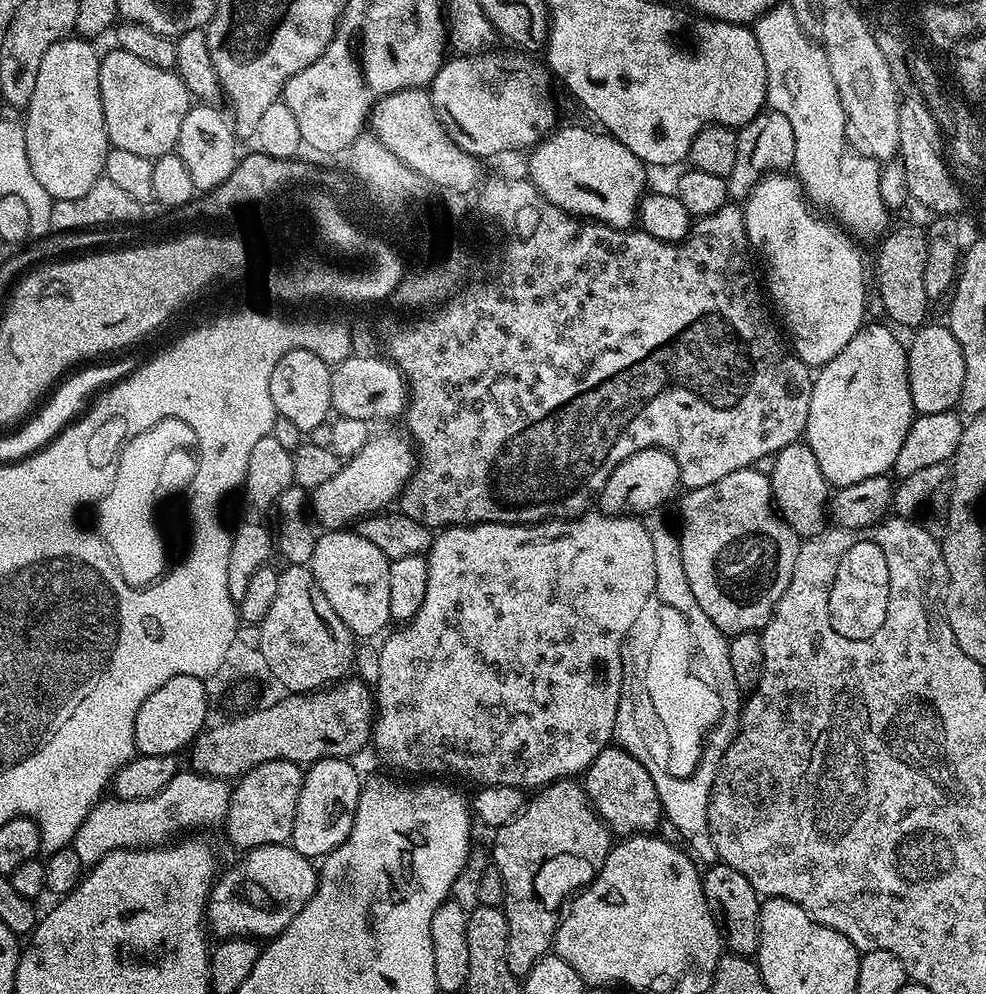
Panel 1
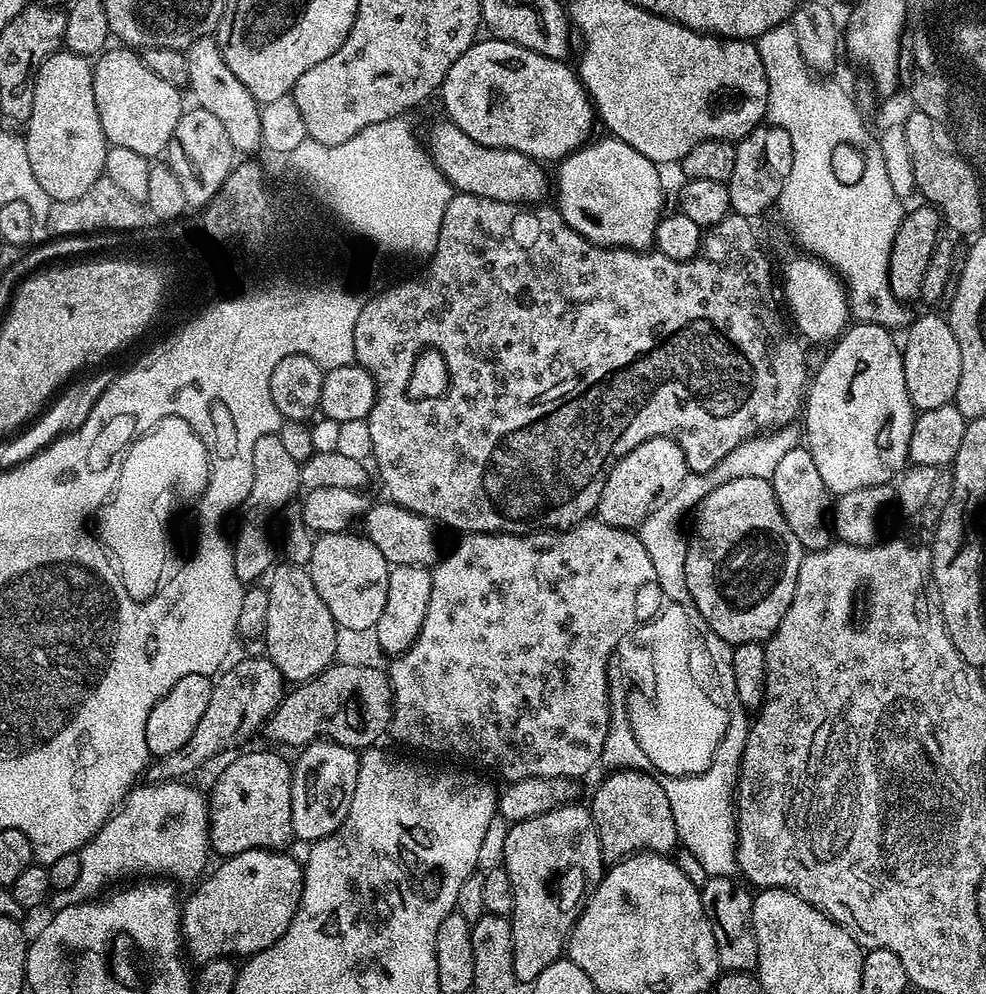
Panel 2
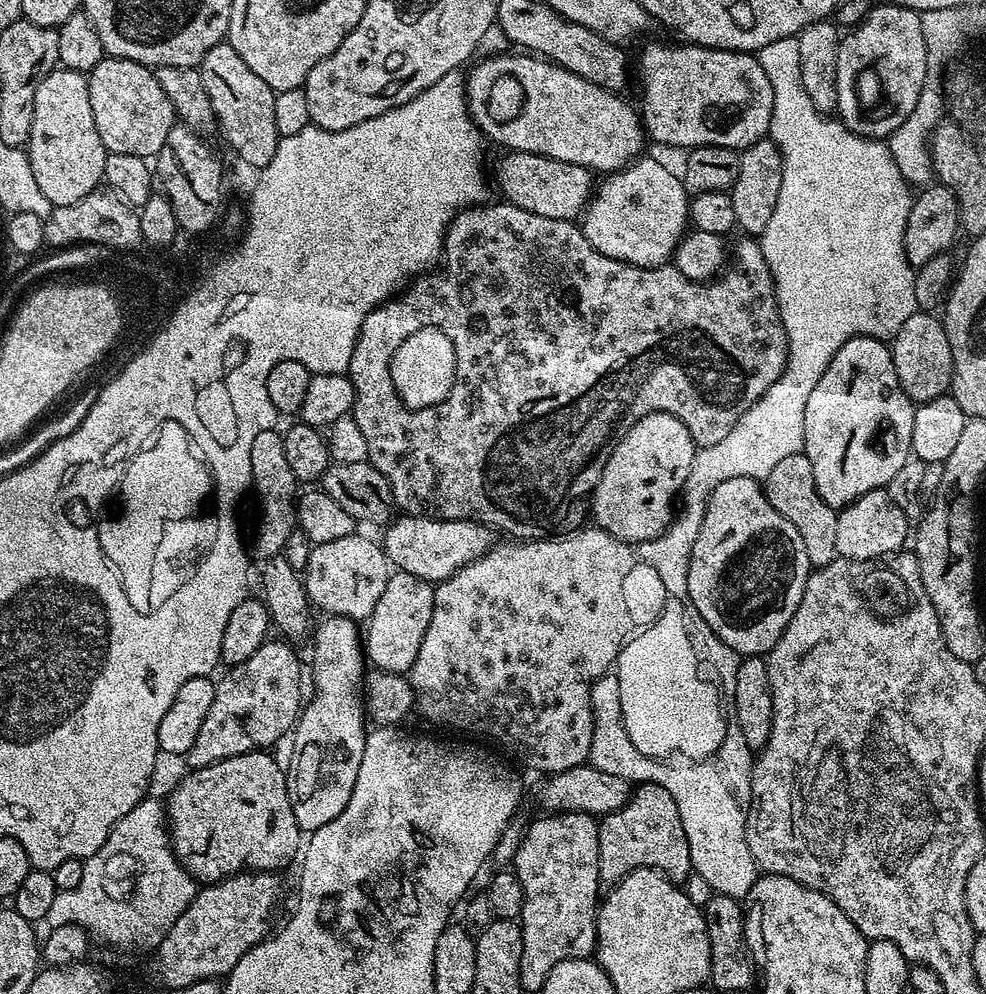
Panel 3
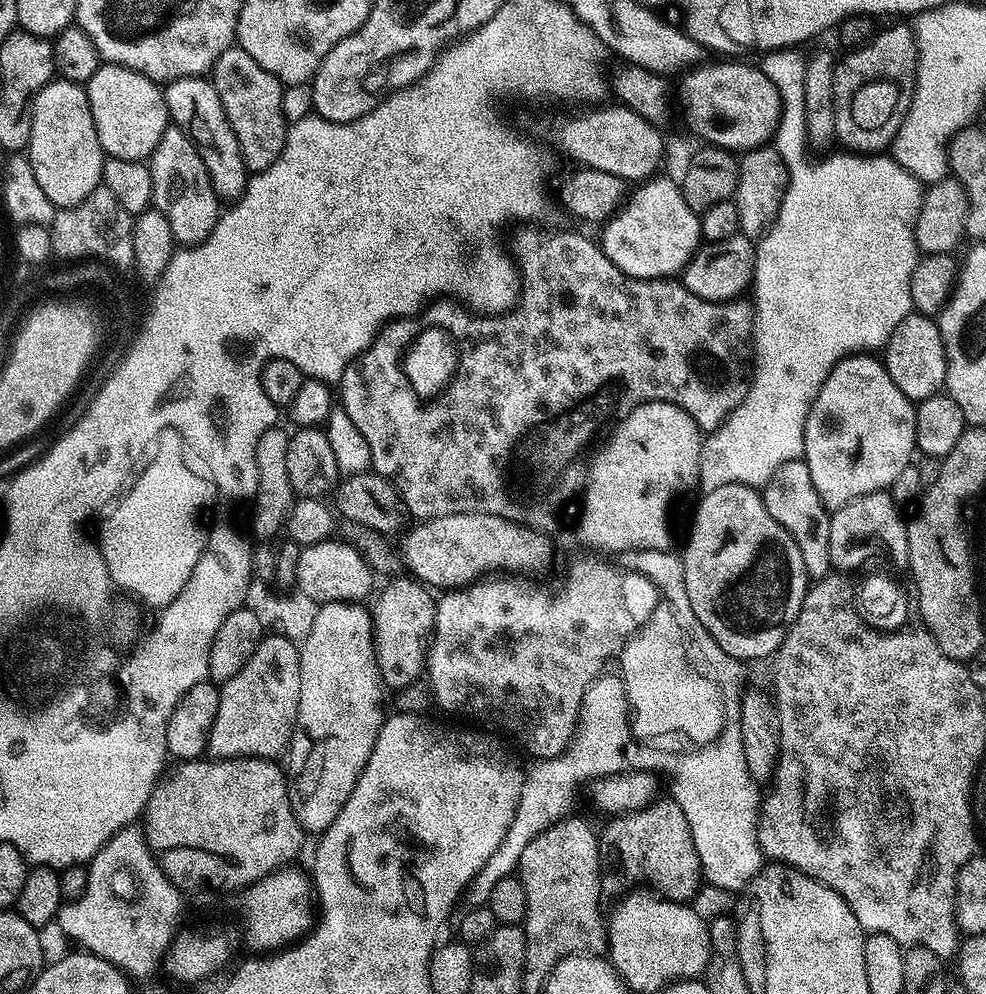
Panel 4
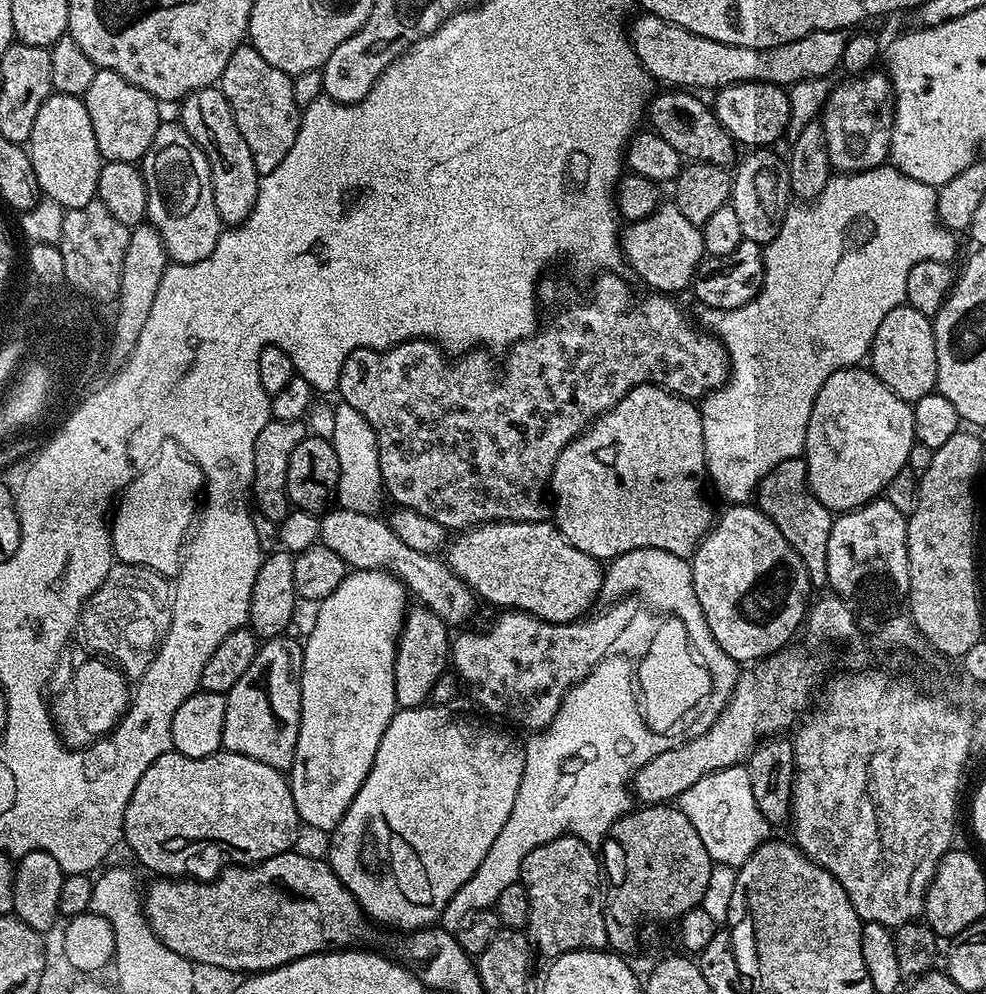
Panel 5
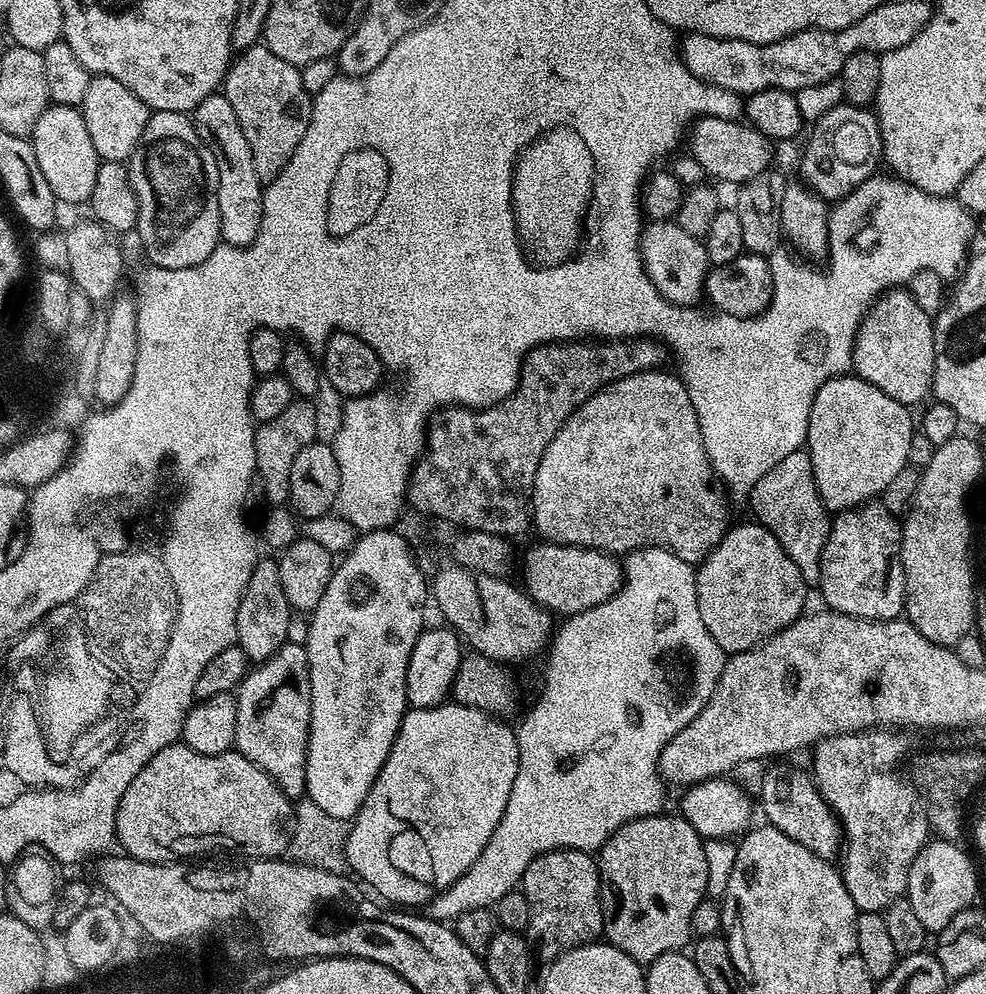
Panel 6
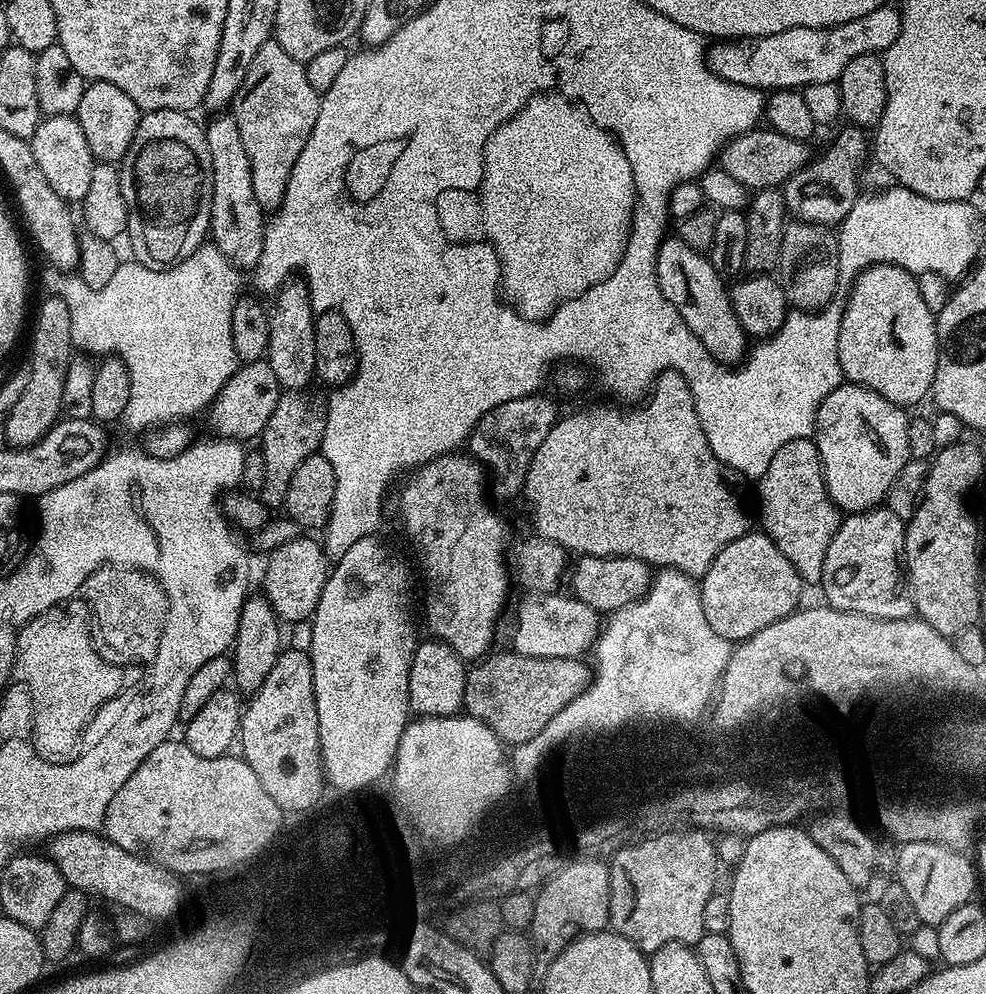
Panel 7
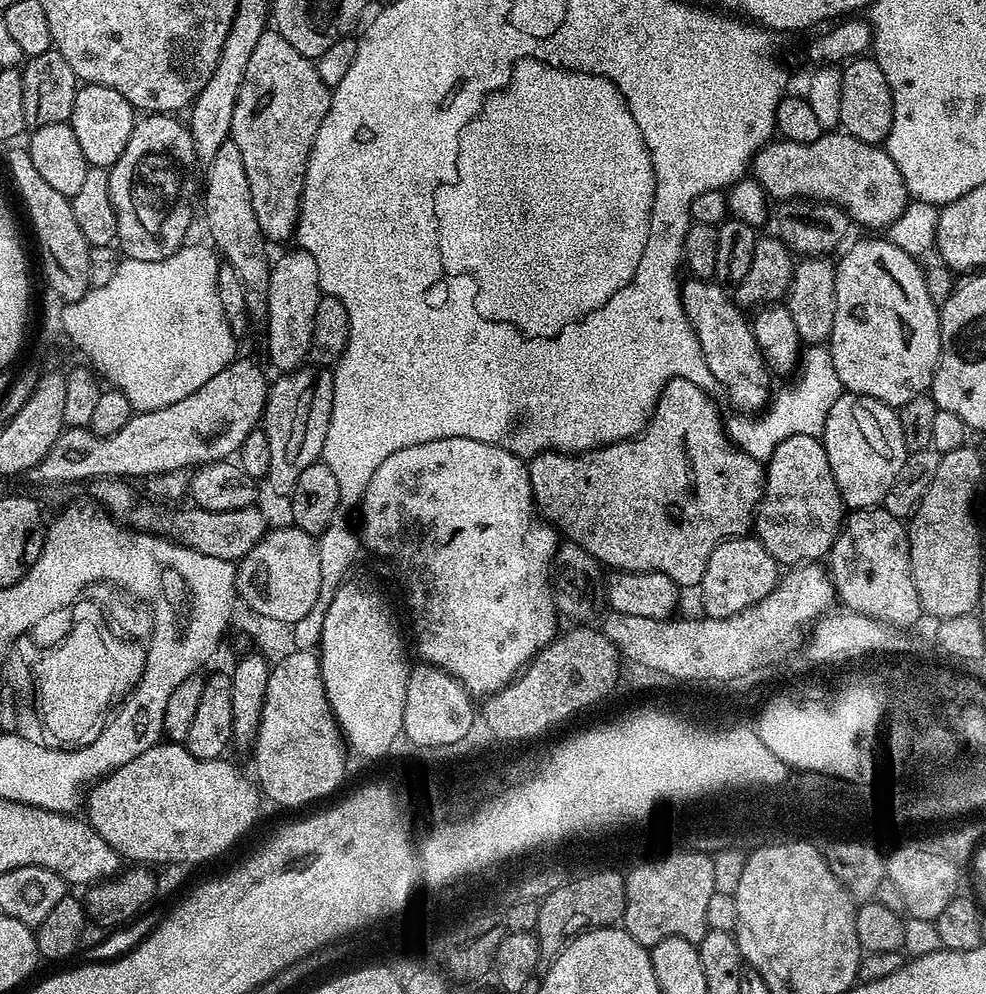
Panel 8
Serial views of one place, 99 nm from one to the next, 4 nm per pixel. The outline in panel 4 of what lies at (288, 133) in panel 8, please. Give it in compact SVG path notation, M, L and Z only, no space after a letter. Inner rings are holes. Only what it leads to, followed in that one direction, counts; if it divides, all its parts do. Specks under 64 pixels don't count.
M239 46L227 48L212 67L210 79L222 98L222 110L230 118L230 126L238 138L238 146L244 155L249 173L255 174L266 170L282 154L290 127L282 114L282 94L285 85L274 74L262 70L246 50Z

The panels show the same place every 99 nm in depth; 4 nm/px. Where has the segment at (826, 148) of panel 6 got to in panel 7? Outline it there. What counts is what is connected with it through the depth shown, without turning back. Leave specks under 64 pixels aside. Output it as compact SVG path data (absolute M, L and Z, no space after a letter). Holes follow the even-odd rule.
M855 126L845 129L845 132L837 134L836 141L817 160L816 157L809 159L808 163L798 169L782 186L785 209L795 219L825 226L843 225L847 221L854 202L862 192L859 182L856 181L856 167L863 162L867 152L869 155L870 140Z

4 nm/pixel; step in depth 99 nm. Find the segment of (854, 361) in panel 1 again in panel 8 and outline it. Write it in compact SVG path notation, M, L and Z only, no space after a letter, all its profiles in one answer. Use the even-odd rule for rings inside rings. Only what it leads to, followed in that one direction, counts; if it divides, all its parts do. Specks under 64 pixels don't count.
M844 392L830 406L824 423L824 449L830 458L830 470L845 505L849 509L883 505L886 490L898 478L910 453L902 434L901 413L893 405L869 396Z

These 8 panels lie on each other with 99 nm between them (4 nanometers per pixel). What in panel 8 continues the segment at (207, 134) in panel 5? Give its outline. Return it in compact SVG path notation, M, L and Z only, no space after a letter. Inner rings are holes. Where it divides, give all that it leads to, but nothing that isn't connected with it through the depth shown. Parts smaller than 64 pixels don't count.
M229 138L207 164L206 172L208 177L202 180L202 200L204 196L204 216L208 219L208 232L213 240L211 243L223 263L230 265L234 274L238 274L242 290L246 290L249 317L253 321L267 321L267 290L270 289L271 274L269 245L258 226L258 218L254 218L254 202L250 202L250 182L246 182L242 150L238 150L238 146L234 146Z

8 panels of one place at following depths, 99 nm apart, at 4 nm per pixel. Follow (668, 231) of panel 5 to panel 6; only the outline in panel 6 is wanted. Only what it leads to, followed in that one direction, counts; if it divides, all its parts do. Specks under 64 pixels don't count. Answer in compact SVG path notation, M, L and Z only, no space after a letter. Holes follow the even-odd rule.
M675 219L653 220L641 231L640 257L650 282L654 282L654 286L672 304L690 308L699 301L696 299L704 296L704 280L710 271L704 241L694 234L686 234Z

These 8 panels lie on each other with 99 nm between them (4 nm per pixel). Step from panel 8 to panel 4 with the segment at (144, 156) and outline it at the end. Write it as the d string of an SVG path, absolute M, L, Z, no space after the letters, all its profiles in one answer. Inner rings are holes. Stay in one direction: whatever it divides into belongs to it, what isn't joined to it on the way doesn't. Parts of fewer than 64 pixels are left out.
M170 126L162 134L150 157L152 169L152 204L170 222L177 245L201 244L214 230L222 211L221 201L212 189L206 166L192 139L181 128Z

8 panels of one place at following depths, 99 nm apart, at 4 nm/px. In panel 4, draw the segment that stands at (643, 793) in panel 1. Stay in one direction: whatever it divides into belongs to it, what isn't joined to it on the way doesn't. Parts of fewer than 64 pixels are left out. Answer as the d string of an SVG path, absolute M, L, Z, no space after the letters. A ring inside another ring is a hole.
M657 799L637 812L613 816L607 821L608 825L605 826L604 832L602 828L602 856L606 861L606 867L600 877L600 887L605 897L623 897L630 888L628 880L637 880L640 883L637 885L647 886L659 893L663 899L677 902L691 901L702 887L700 859L698 850L694 850L694 838L690 834L686 814L682 814L682 806L675 799L664 799Z

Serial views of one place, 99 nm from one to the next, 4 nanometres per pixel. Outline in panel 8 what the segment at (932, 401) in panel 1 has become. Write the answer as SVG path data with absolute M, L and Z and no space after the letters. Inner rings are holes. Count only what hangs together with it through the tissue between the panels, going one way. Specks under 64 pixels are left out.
M884 238L884 240L860 240L841 260L838 260L836 264L836 309L834 310L834 326L830 337L830 351L834 362L834 370L838 370L840 387L844 392L869 396L882 401L884 404L906 406L911 400L925 395L931 389L938 360L942 357L940 351L940 310L930 298L930 294L926 294L924 268L916 260L919 259L913 253L902 250L888 238Z

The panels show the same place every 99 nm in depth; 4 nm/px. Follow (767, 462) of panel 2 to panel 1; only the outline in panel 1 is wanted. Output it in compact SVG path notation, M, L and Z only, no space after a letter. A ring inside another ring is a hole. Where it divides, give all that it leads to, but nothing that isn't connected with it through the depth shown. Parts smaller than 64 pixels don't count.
M659 511L647 513L643 517L646 530L650 534L650 542L654 545L654 566L656 567L656 591L655 599L661 600L667 605L676 605L692 620L692 626L699 637L700 645L705 651L708 651L710 661L718 662L716 668L724 670L724 678L733 683L730 678L730 650L728 649L729 637L706 618L702 606L698 606L698 598L694 598L694 593L690 591L690 582L686 582L686 570L682 570L682 550L680 549L679 535L671 528L666 521L660 517ZM716 652L716 654L714 654Z

